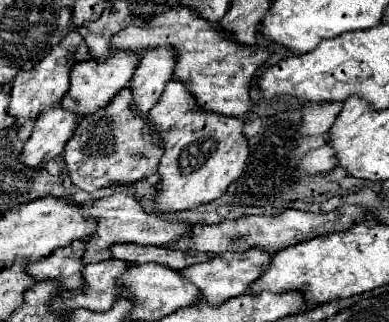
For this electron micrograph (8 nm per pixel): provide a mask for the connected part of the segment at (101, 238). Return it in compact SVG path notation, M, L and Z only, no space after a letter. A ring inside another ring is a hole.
M113 193L111 197L99 199L83 209L85 215L95 217L99 227L93 239L87 241L87 251L85 251L85 263L93 261L103 261L111 257L111 247L117 243L139 243L139 245L171 245L179 241L187 229L191 229L191 223L187 221L167 221L163 219L161 213L157 211L145 211L141 207L141 201L133 193Z

